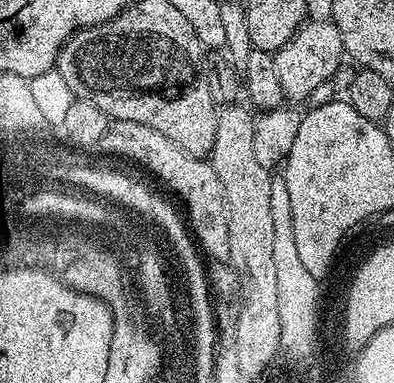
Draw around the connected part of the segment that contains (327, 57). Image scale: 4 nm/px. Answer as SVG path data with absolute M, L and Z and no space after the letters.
M305 21L304 25L296 29L296 35L281 50L272 54L283 97L288 100L293 98L293 103L300 104L298 102L310 97L319 86L326 85L335 76L340 61L345 61L345 58L342 32L338 32L332 21Z

